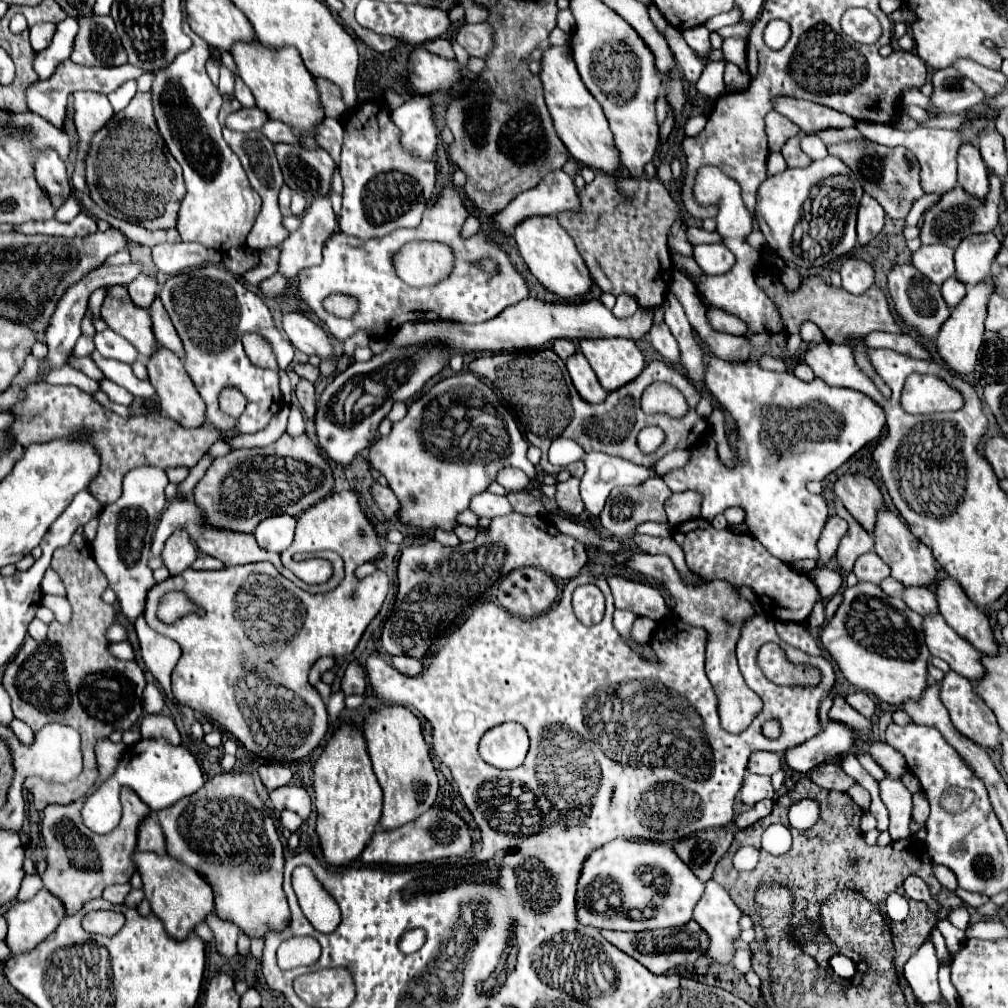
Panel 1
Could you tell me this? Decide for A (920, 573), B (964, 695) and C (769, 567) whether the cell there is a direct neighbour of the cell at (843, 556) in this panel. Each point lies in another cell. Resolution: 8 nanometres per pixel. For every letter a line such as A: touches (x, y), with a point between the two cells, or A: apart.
A: touches (873, 541)
B: apart
C: apart

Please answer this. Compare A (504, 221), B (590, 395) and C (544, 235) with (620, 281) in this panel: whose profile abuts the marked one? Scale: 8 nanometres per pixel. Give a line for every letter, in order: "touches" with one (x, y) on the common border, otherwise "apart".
A: touches (573, 211)
B: apart
C: touches (576, 247)

